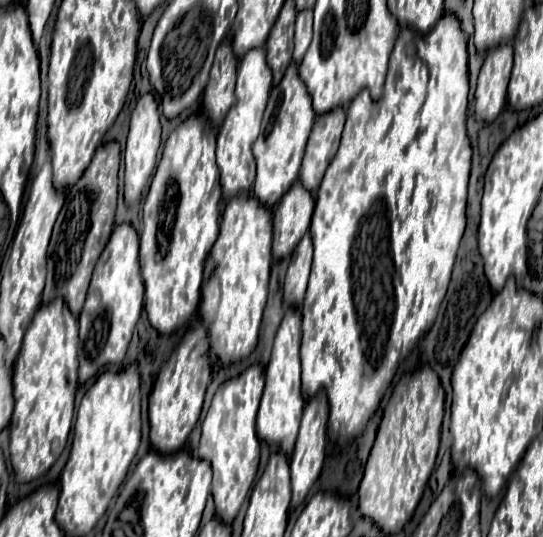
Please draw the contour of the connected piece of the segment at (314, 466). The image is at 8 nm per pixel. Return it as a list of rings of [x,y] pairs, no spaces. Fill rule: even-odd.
[[[319,392],[315,398],[311,398],[303,410],[303,420],[301,420],[301,430],[299,430],[299,438],[295,444],[295,450],[291,454],[291,486],[293,486],[293,502],[291,506],[297,508],[299,504],[303,504],[303,500],[307,498],[311,486],[315,484],[315,480],[321,474],[323,468],[323,460],[325,460],[325,426],[327,426],[327,416],[329,416],[329,406],[327,406],[327,396],[323,392]]]

